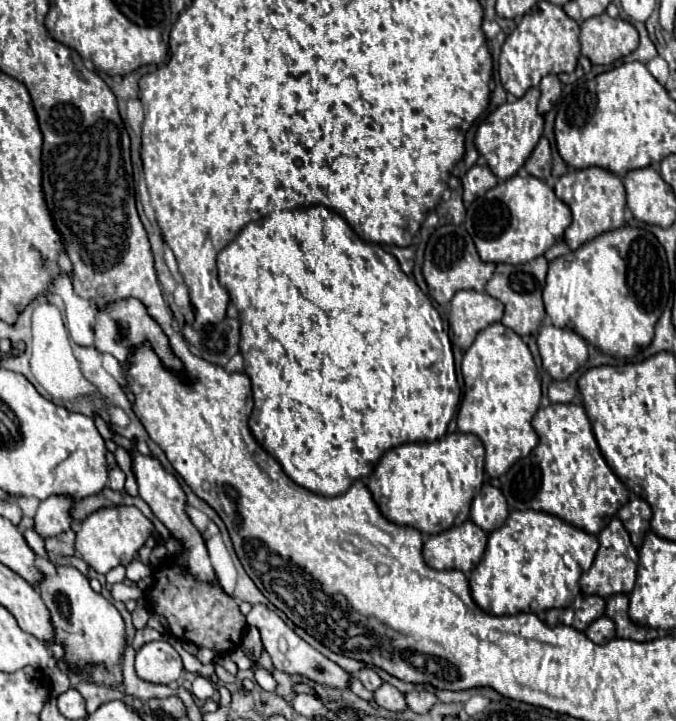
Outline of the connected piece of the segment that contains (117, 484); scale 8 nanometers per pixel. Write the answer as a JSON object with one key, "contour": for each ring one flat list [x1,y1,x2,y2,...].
{"contour":[[115,463,111,467,111,473,109,473,109,487,113,491,123,491,123,483,125,483,125,473,119,469,119,465]]}

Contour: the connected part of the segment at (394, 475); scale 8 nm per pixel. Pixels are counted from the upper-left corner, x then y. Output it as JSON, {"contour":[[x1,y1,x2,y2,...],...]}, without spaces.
{"contour":[[457,431,439,441,405,443,381,457,369,489,387,519,415,527,423,535,437,535,469,519,471,501,484,484,484,458,481,439,471,433]]}

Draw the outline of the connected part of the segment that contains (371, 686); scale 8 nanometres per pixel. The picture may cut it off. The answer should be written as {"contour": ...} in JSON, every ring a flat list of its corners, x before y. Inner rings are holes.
{"contour":[[361,669,359,671,359,681,369,689,369,691,375,691,375,689,379,689,379,685,383,685,383,681,381,681,381,677,373,671,373,669]]}

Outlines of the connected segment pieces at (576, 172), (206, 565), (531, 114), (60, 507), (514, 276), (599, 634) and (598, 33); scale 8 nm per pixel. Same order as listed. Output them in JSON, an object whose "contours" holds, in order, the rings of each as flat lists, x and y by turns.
{"contours":[[[585,167,585,169,571,169,561,175,555,183,555,195,567,203,571,209,573,221,565,231,565,243,569,249,577,249,579,245,587,243,589,239,597,237,603,231,617,229,623,225,623,211,625,211,625,187,619,175,601,169,601,167]],[[135,453,135,457,133,457,133,471,137,477,137,485,139,485,139,497,151,507,153,515,171,531,171,535,183,545,183,549,187,553,187,571,199,581,207,581,211,585,217,583,217,575,215,575,215,569,211,567,203,535,195,529,191,519,187,517,187,511,185,511,187,497,185,497,179,481,175,479,175,475,167,473,155,457,141,455,141,453]],[[529,89,517,101,499,105,477,129,475,147,487,159,487,165,501,181,513,177,523,167,523,163,535,149,539,137,543,135,543,117,537,111,537,101,539,101,539,89]],[[49,497,41,501,37,513,35,513,35,531,39,537,55,537,59,533,65,533,71,529,71,517,69,509,73,507,69,497]],[[537,257,529,263,519,263,519,265,507,265,507,263,497,263,497,269,493,277,487,281,485,291,499,299,505,305,505,315,501,323,509,329,513,329,517,335,529,335,535,333,541,321,545,319,545,309,541,301,541,291,545,285,545,273,547,273,547,259]],[[599,617,589,625,585,635,595,643,607,643,615,637,615,623,609,617]],[[607,13,581,23,581,53,595,65,611,65,629,55,639,45,637,29,623,19,613,19]]]}

